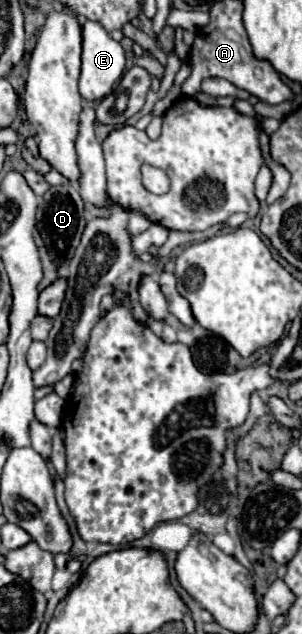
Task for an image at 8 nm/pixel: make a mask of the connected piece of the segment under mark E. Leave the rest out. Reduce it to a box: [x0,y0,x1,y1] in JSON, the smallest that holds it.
[80,21,126,101]

